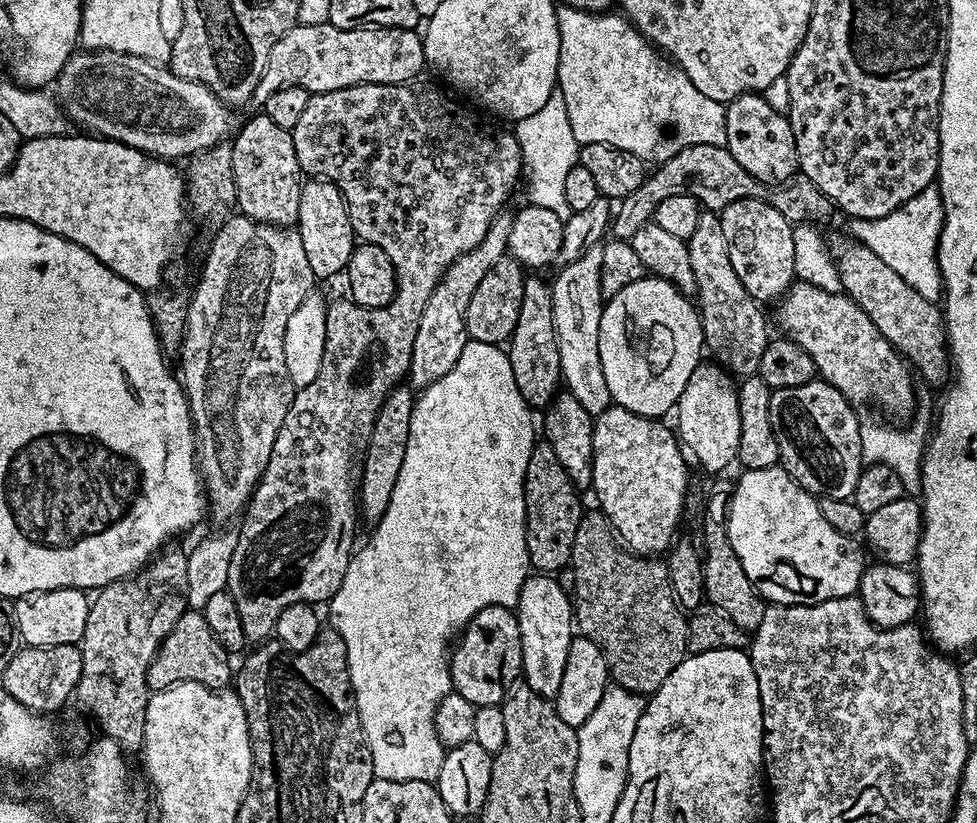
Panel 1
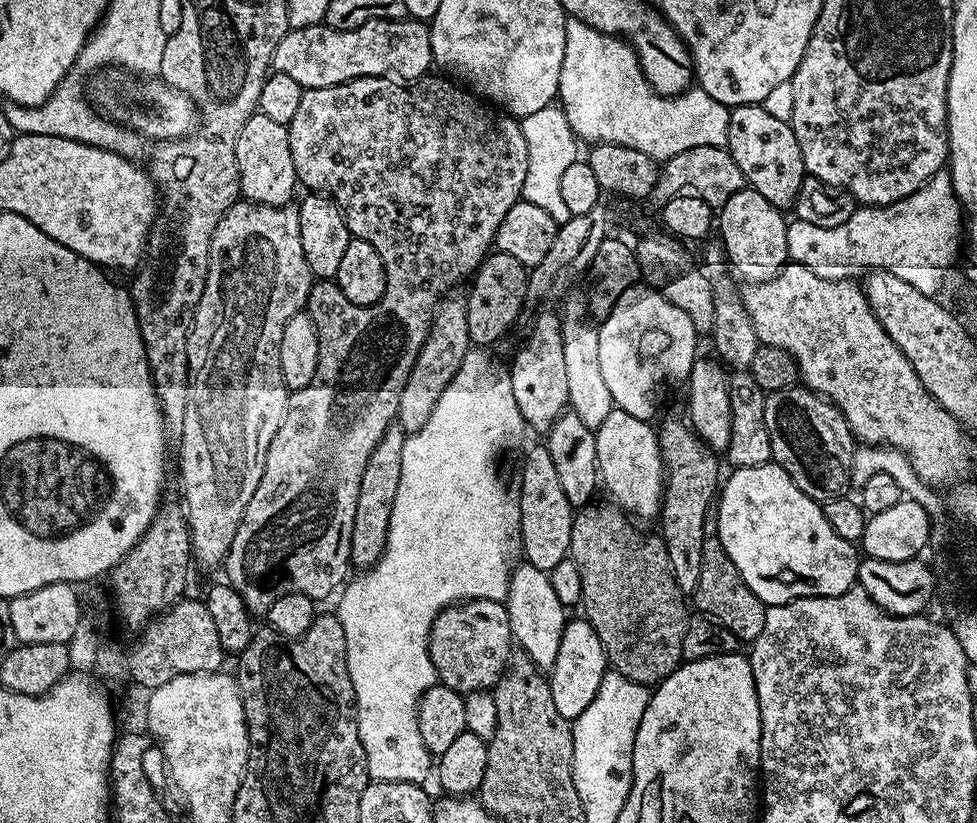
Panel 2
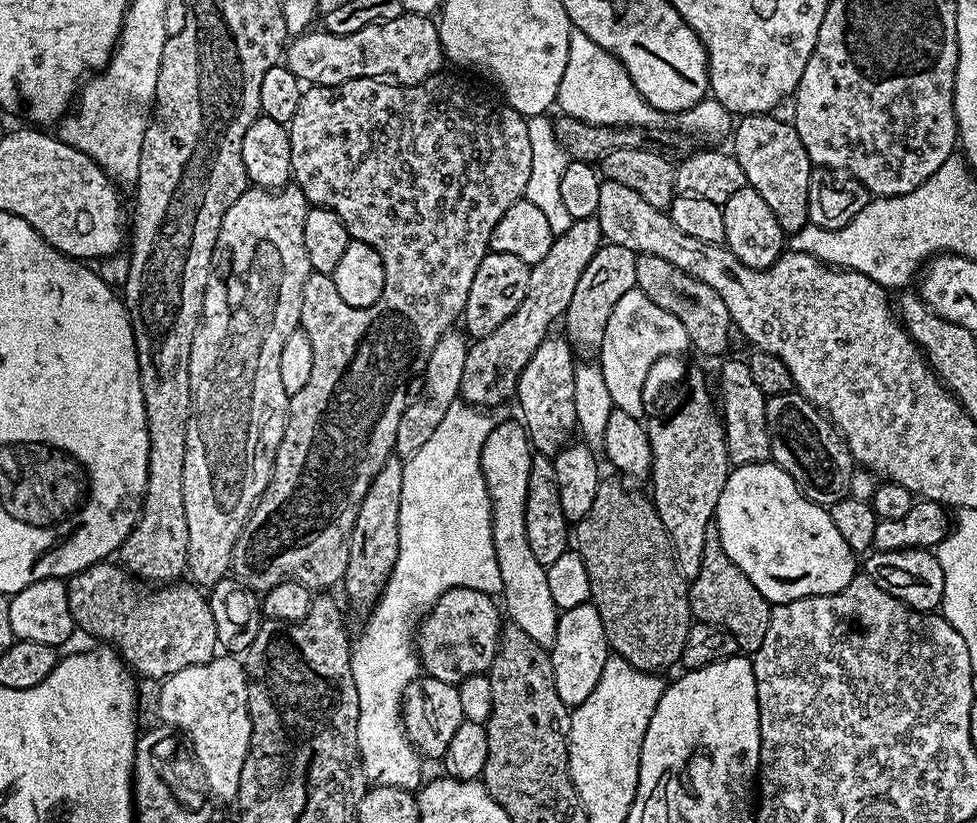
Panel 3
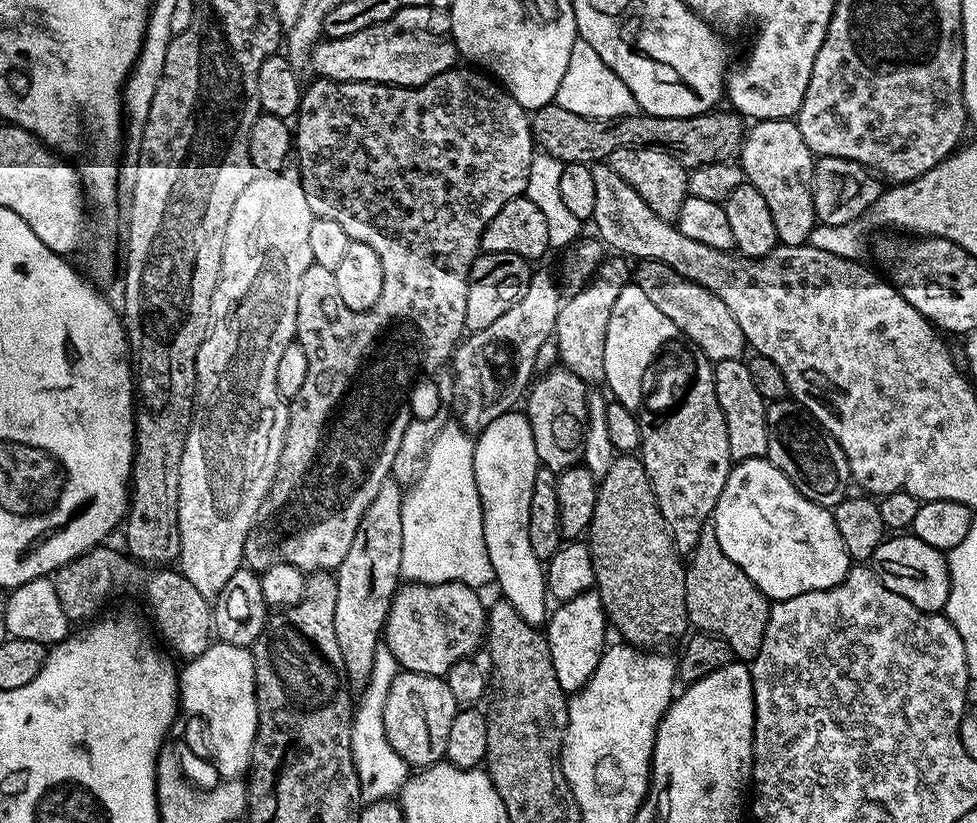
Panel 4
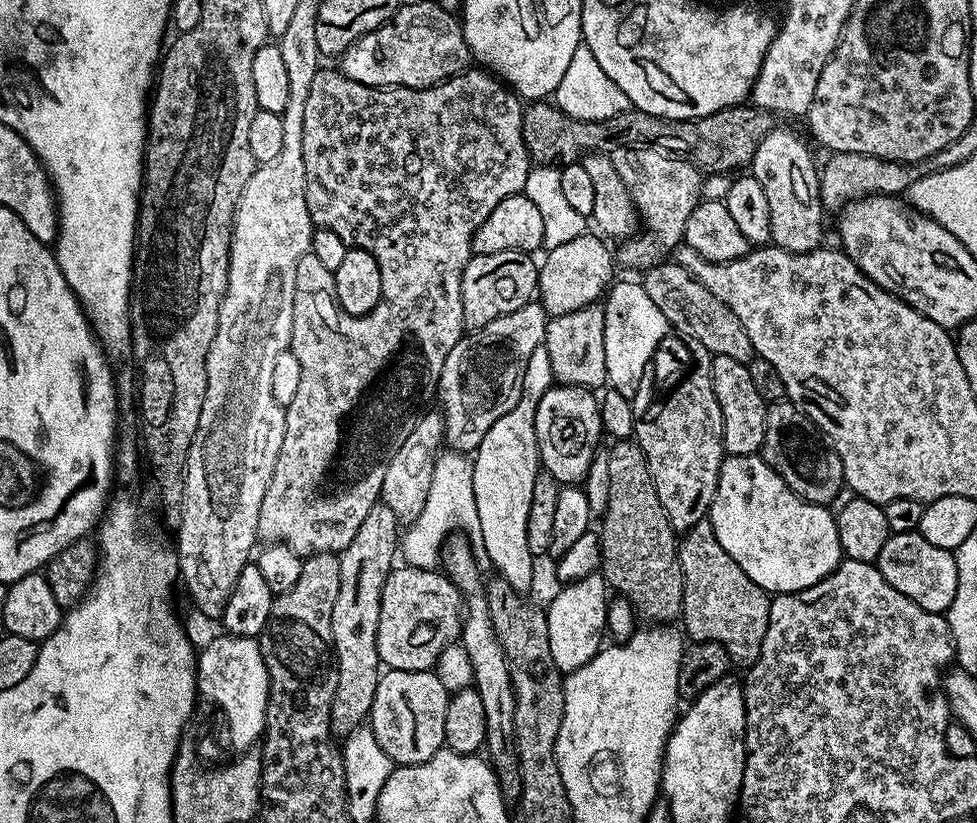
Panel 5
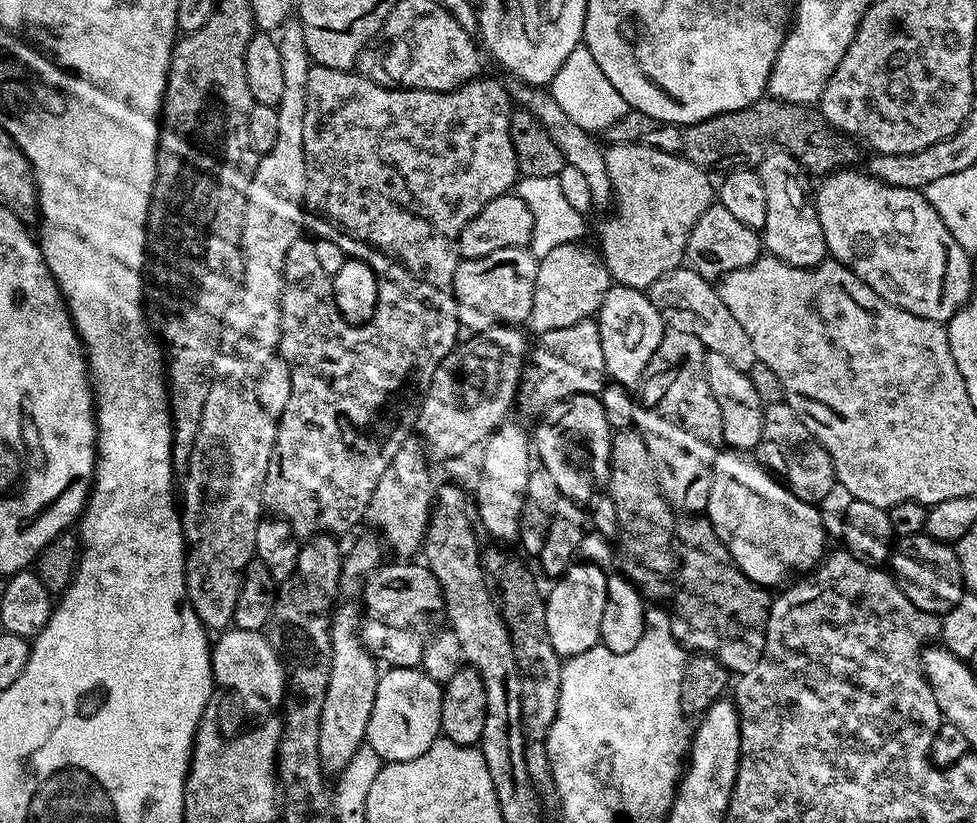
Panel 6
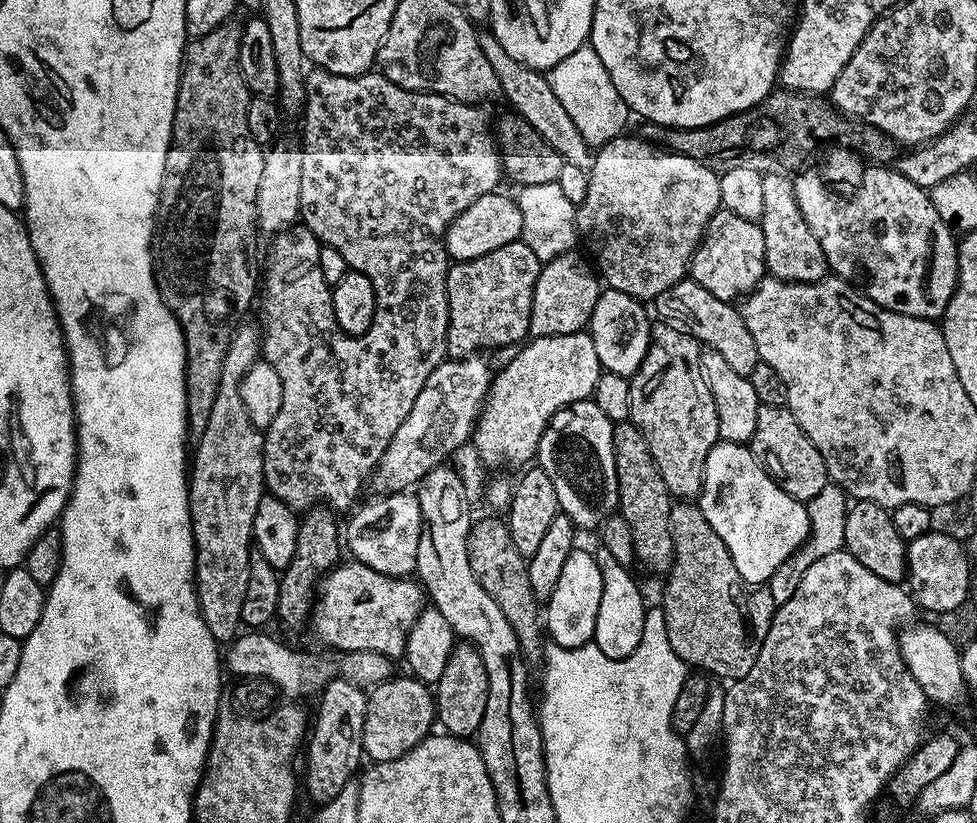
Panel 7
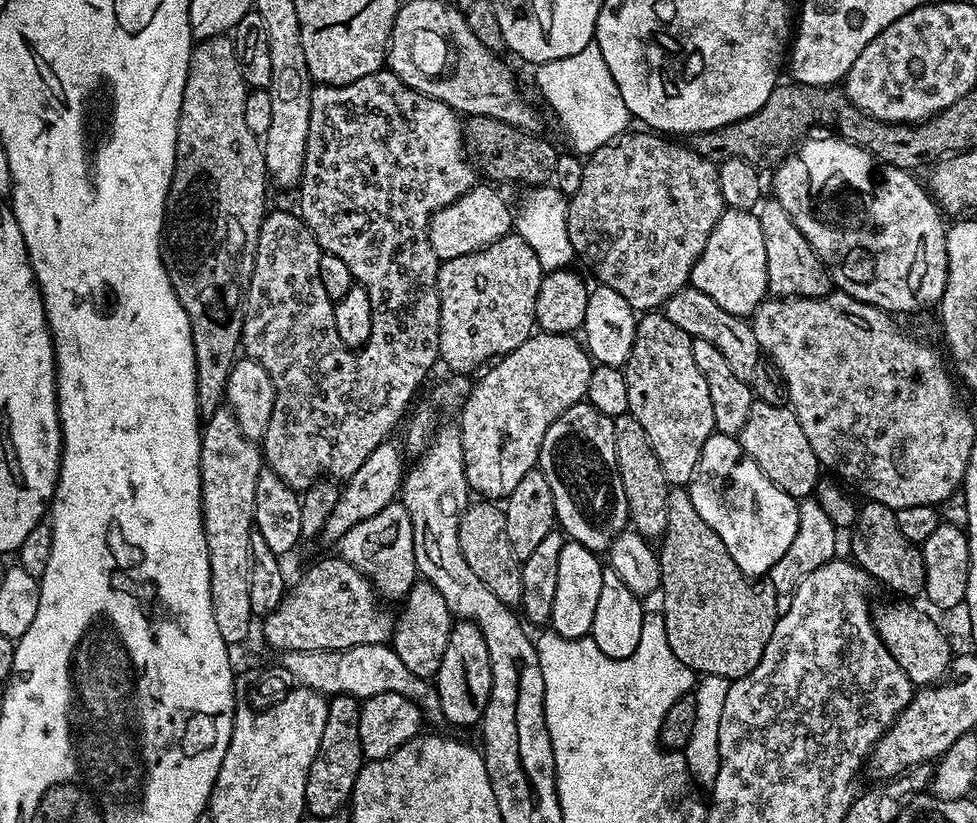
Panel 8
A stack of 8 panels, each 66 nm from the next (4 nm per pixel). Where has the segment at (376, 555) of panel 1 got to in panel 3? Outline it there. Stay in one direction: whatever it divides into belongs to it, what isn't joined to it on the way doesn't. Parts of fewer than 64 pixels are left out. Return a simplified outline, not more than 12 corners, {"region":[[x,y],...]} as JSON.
{"region":[[463,402],[402,474],[398,562],[352,644],[374,788],[416,790],[404,687],[418,621],[451,588],[503,590]]}

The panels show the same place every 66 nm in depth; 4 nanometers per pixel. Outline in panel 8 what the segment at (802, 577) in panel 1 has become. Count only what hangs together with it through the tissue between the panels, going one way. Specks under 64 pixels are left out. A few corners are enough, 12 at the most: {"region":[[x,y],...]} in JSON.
{"region":[[713,432],[686,491],[738,570],[767,577],[797,497]]}

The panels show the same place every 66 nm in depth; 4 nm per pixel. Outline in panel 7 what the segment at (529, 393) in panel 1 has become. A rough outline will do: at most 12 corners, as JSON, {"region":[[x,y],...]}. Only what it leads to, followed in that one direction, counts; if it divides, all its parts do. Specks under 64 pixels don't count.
{"region":[[554,413],[538,467],[560,512],[599,529],[620,507],[613,420]]}

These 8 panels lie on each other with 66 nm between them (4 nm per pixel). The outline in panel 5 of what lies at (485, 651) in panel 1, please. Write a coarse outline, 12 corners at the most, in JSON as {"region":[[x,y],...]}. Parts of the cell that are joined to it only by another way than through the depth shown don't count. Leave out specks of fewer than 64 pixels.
{"region":[[393,567],[376,645],[431,672],[460,639],[464,597],[436,568]]}

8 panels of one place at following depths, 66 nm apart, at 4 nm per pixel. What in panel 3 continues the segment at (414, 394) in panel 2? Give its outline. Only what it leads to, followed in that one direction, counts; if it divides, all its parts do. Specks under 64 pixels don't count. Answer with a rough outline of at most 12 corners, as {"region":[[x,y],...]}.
{"region":[[449,330],[422,365],[424,397],[398,422],[414,455],[457,403],[469,337]]}

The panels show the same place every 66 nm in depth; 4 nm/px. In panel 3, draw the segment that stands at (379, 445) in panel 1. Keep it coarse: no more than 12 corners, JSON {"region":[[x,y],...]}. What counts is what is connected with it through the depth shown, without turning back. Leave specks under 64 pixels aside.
{"region":[[405,461],[374,474],[354,518],[342,589],[384,592],[398,562]]}

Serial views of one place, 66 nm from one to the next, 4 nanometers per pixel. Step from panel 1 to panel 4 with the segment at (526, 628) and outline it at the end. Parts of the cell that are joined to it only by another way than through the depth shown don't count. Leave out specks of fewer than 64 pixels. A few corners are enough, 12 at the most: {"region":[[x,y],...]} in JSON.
{"region":[[527,413],[477,433],[474,478],[501,597],[548,617],[530,541],[540,463]]}

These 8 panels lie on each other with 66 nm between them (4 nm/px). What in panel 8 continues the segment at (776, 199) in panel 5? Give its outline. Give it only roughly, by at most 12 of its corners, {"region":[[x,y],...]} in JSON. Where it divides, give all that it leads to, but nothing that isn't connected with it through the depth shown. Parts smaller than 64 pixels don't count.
{"region":[[774,198],[759,205],[773,297],[826,296],[831,275]]}

